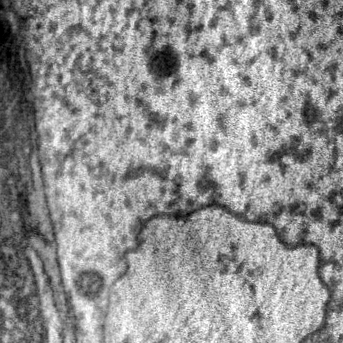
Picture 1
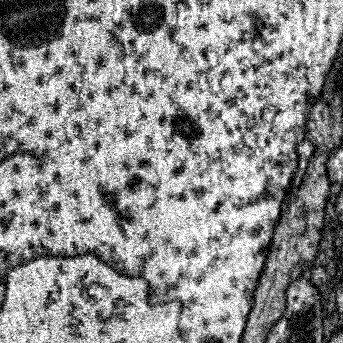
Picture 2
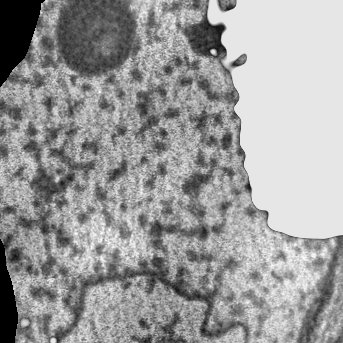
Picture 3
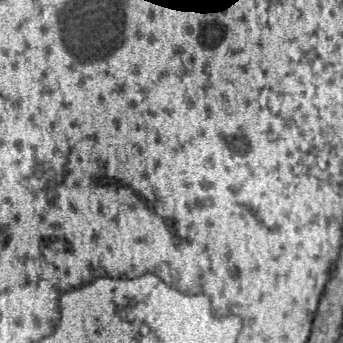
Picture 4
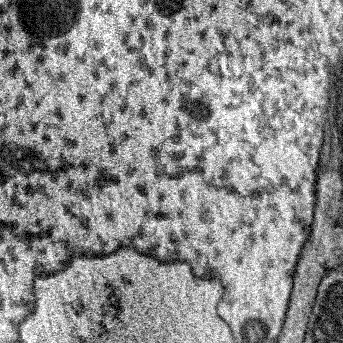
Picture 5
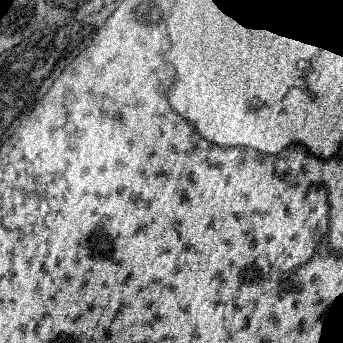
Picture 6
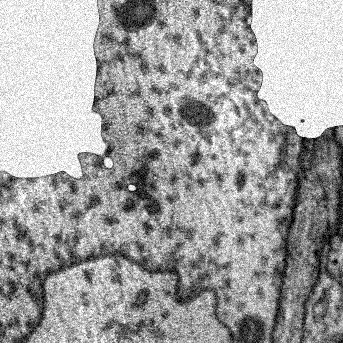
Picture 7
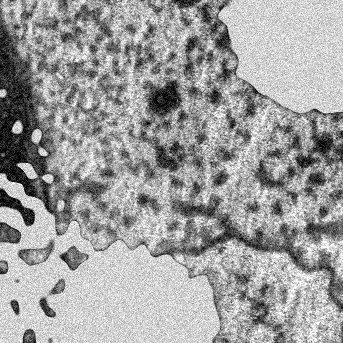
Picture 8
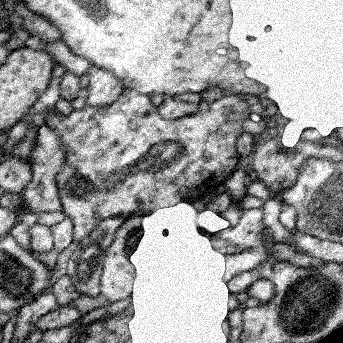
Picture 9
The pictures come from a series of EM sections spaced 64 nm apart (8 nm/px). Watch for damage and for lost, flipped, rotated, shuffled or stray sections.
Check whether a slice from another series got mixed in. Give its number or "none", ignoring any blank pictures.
9

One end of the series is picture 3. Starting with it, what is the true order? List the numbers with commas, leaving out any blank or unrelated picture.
3, 7, 2, 4, 5, 8, 1, 6

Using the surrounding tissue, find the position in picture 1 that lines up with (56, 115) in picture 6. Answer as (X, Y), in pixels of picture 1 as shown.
(62, 149)

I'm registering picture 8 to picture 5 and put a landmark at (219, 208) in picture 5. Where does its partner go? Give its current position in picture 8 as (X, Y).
(141, 202)

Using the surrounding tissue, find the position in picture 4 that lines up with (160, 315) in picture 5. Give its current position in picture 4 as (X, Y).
(179, 342)

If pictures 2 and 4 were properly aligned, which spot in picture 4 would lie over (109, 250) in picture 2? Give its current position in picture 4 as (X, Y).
(168, 270)

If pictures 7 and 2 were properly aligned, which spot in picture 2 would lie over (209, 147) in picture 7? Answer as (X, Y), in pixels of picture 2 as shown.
(197, 164)

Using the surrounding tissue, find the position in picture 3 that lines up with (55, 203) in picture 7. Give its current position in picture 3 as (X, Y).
(102, 212)

